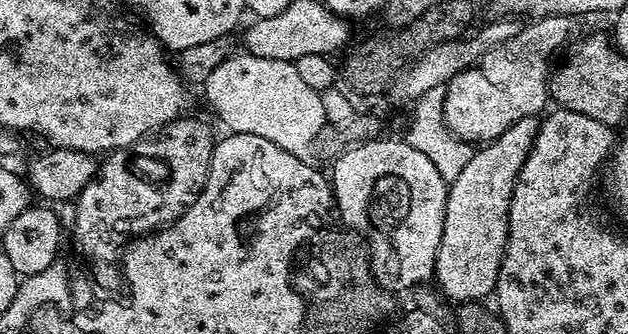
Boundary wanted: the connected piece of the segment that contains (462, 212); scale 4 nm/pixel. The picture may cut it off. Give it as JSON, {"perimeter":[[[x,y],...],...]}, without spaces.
{"perimeter":[[[536,117],[524,118],[491,143],[474,149],[463,172],[448,183],[449,195],[443,216],[443,240],[437,253],[435,282],[453,304],[473,304],[494,293],[499,268],[505,259],[509,231],[511,192],[519,172],[533,148],[539,122]]]}

